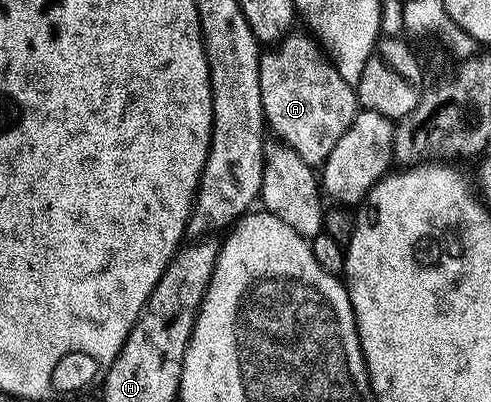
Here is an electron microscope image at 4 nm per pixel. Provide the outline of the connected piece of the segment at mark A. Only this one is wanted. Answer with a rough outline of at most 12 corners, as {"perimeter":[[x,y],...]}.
{"perimeter":[[307,33],[263,51],[267,127],[318,168],[360,111]]}

